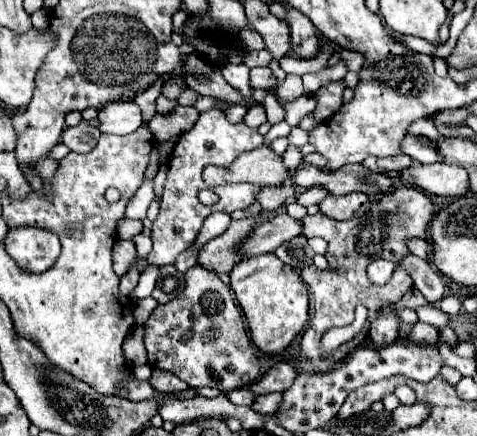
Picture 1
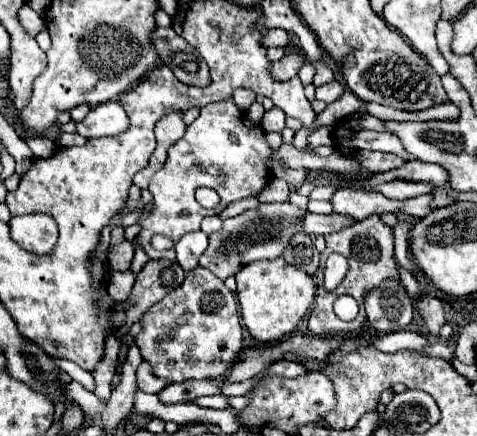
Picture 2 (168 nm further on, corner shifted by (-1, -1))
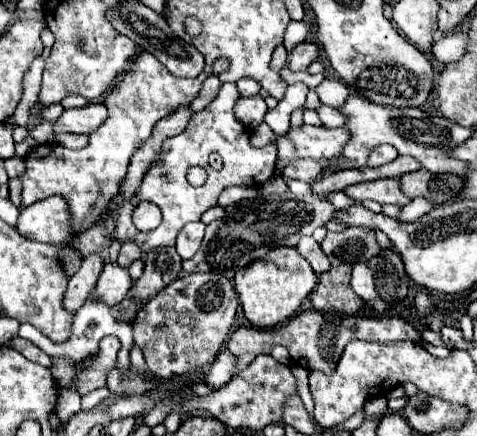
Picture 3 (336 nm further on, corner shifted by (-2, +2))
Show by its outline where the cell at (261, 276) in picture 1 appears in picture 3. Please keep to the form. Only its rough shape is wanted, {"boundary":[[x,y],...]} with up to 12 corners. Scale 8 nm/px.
{"boundary":[[296,248],[240,268],[234,288],[256,328],[290,318],[318,276]]}

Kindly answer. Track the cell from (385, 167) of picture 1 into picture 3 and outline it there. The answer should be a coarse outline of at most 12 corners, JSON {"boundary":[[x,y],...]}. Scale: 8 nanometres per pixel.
{"boundary":[[382,144],[368,156],[368,166],[388,164],[398,156],[396,148]]}

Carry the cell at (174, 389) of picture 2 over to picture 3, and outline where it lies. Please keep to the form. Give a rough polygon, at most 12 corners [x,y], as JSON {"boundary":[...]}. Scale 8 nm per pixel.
{"boundary":[[222,348],[206,384],[220,388],[236,374],[236,356]]}

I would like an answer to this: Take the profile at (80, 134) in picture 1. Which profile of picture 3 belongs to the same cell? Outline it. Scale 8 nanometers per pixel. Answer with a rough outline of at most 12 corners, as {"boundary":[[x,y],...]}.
{"boundary":[[56,134],[54,142],[78,150],[88,144],[86,134]]}

